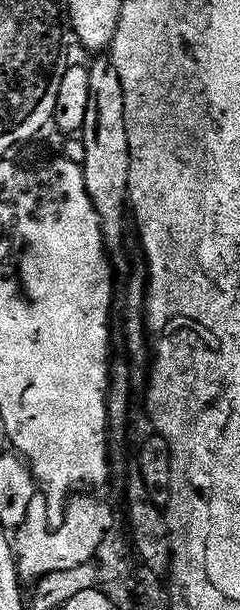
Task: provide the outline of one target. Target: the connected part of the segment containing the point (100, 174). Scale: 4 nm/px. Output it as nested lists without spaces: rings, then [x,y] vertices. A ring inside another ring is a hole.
[[[97,57],[94,63],[88,64],[89,81],[91,85],[91,95],[87,101],[87,121],[83,125],[83,129],[79,133],[79,139],[85,142],[85,159],[83,158],[83,170],[85,173],[85,184],[87,185],[87,193],[91,197],[91,205],[95,205],[95,213],[99,215],[99,225],[101,232],[105,238],[105,250],[114,253],[125,243],[125,215],[127,219],[127,204],[129,203],[129,174],[131,173],[131,157],[129,156],[129,138],[127,137],[127,117],[125,116],[125,98],[123,97],[123,81],[119,81],[119,73],[115,69],[115,65],[108,58]]]

